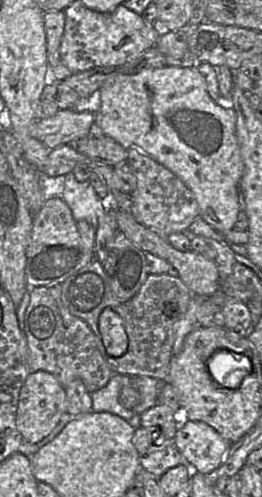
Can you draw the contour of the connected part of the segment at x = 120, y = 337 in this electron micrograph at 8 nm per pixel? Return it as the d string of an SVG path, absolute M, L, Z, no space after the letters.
M106 307L99 317L99 330L107 353L114 357L123 355L128 348L128 336L123 320L112 308Z

